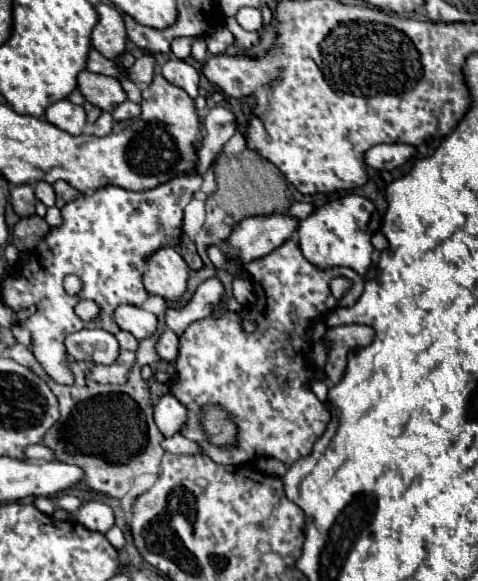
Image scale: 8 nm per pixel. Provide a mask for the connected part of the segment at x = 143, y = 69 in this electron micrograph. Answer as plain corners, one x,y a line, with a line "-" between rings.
141,56
135,60
135,64
127,70
129,80
133,82
143,82
149,84
153,80
153,70
155,70
155,60
151,56

